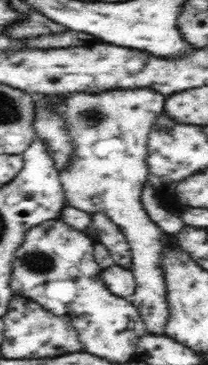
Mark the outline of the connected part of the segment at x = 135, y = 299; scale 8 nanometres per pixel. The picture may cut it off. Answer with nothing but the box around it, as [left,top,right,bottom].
[53,89,169,335]

